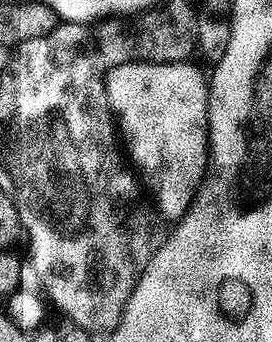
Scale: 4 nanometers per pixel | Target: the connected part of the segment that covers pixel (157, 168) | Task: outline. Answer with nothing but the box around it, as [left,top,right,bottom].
[107,62,209,188]

